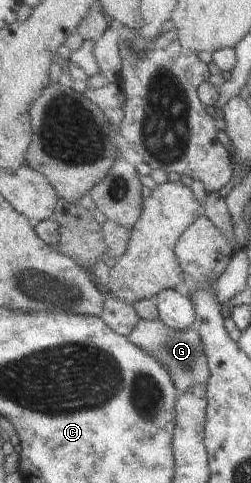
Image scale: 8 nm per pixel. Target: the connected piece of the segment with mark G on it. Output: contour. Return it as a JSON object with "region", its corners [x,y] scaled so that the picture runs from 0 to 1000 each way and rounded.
{"region":[[[637,658],[625,663],[562,660],[510,702],[637,745],[673,764],[717,822],[749,816],[765,799],[829,793],[841,768],[833,743],[817,729],[817,712],[797,687],[769,677],[697,683],[669,677]]]}

